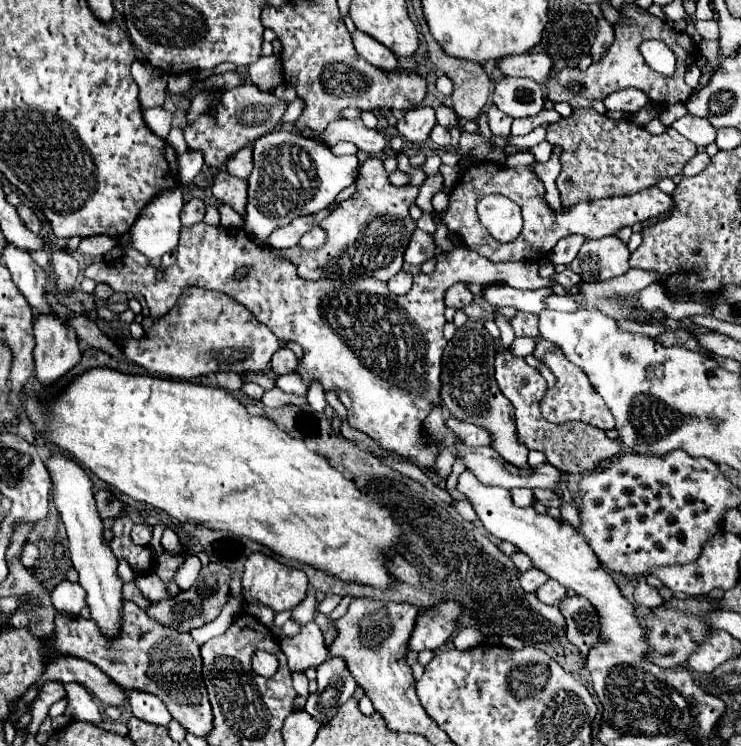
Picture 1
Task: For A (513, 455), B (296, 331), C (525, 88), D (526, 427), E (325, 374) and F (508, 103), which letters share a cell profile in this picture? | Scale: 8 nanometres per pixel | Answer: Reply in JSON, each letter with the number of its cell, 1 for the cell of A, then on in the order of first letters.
{"A":1,"B":2,"C":3,"D":4,"E":2,"F":3}

